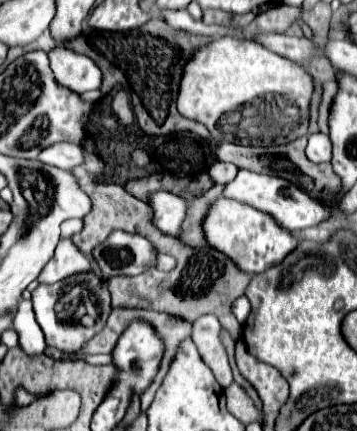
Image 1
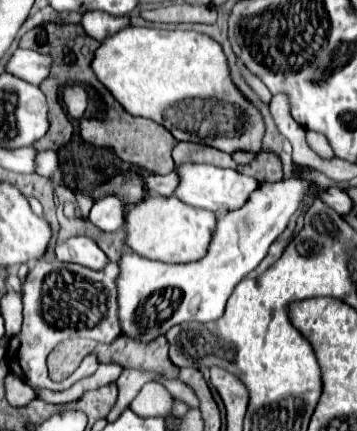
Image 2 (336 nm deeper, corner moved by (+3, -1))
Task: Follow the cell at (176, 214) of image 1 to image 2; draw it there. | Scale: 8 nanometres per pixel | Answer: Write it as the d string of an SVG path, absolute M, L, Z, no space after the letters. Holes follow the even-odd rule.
M105 196L97 200L89 212L89 222L93 222L103 232L115 232L123 226L123 214L127 204L117 196Z

